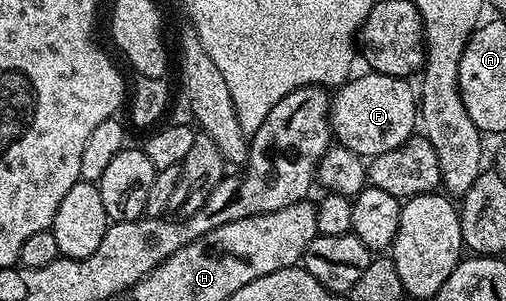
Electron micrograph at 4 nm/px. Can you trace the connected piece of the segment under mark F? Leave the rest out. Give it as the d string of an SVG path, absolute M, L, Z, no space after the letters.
M355 74L330 95L330 129L341 146L352 149L357 155L373 157L404 145L415 134L419 104L415 88L410 88L406 79L365 74Z

